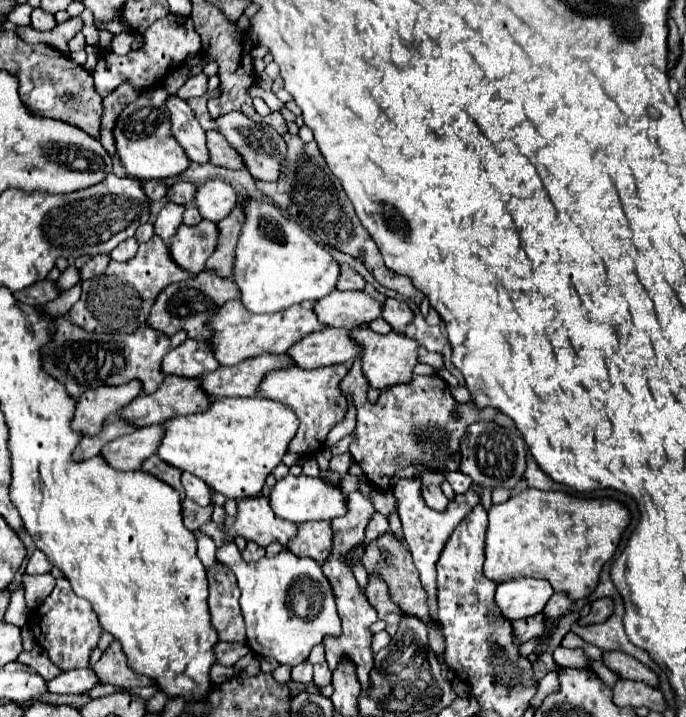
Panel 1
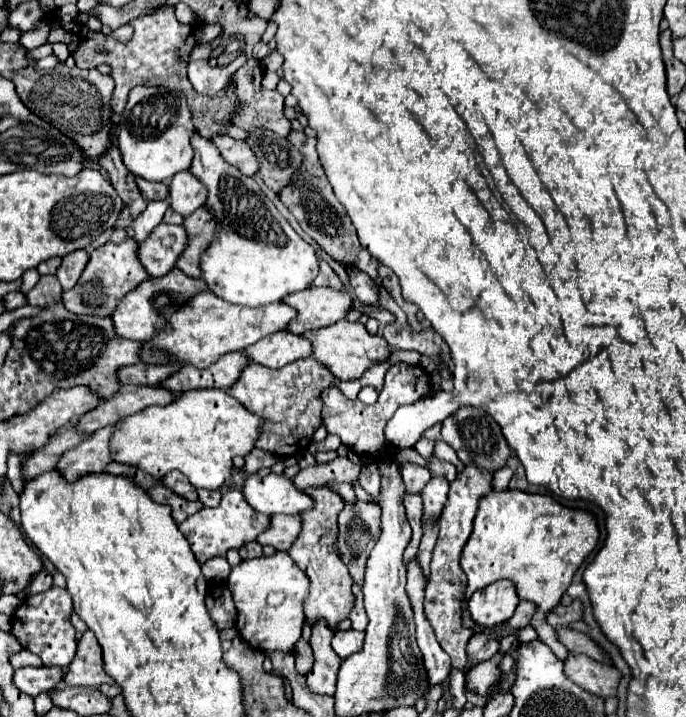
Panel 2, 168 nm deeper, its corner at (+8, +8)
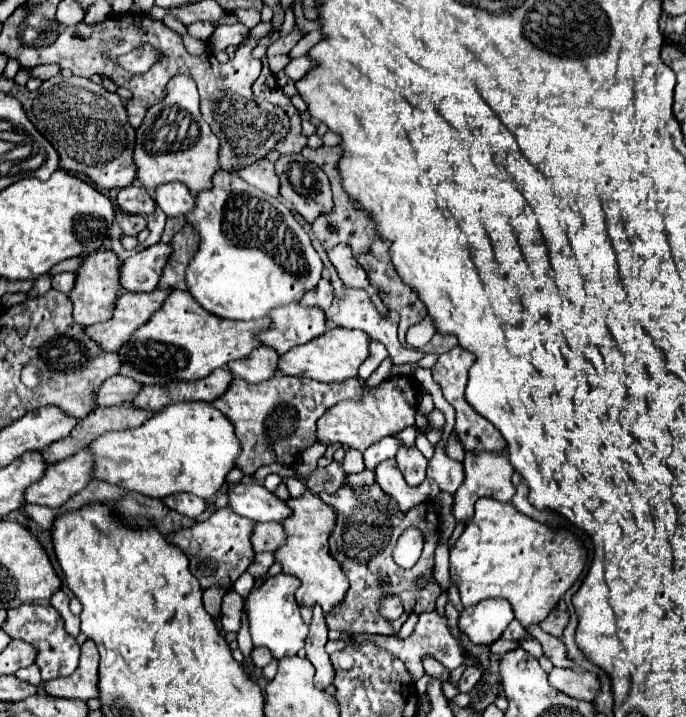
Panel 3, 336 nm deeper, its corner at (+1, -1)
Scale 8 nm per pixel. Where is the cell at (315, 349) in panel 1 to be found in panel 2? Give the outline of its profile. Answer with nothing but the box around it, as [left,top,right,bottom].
[242,331,310,369]

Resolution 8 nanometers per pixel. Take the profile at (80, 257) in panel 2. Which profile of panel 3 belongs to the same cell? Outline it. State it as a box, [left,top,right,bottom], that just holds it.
[53,272,77,294]

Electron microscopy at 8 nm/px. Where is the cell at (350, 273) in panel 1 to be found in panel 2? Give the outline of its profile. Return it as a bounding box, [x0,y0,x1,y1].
[314,261,342,289]

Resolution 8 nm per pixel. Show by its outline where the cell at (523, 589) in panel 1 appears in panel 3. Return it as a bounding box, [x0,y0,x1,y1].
[459,598,513,644]

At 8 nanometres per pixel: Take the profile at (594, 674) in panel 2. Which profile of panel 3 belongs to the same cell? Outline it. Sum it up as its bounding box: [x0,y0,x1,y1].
[549,668,601,700]

